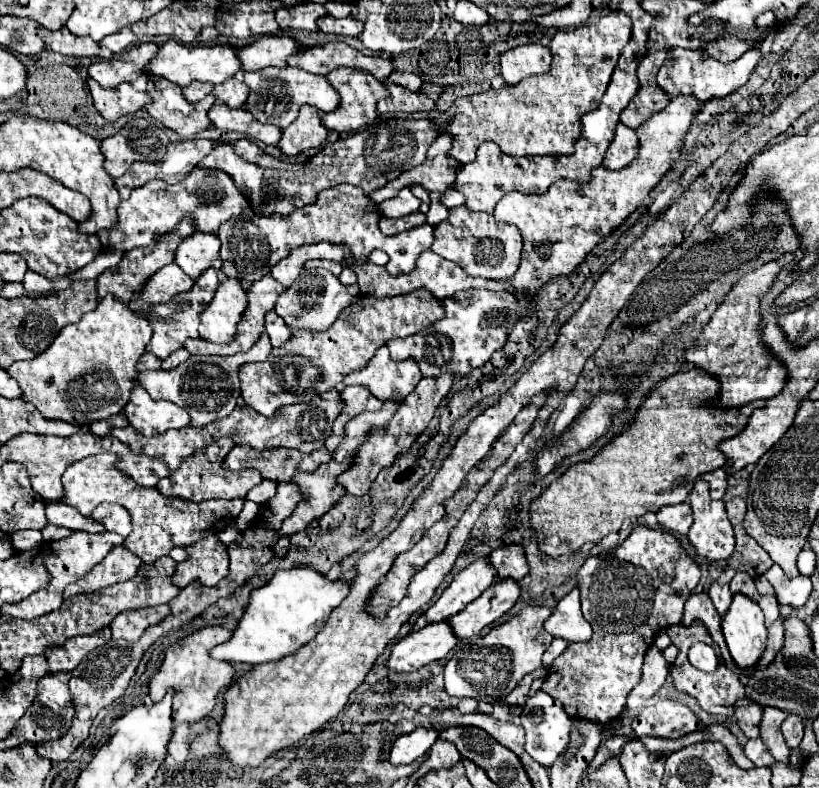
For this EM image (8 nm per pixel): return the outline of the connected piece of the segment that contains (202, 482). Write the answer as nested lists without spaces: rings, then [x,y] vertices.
[[[223,439],[223,441],[217,441],[211,447],[203,449],[201,453],[195,453],[193,457],[185,459],[183,465],[175,473],[171,473],[163,481],[159,481],[159,485],[157,485],[159,493],[163,493],[167,497],[183,497],[193,503],[201,503],[201,501],[209,501],[209,499],[245,499],[247,491],[253,485],[257,485],[259,479],[263,479],[263,477],[259,471],[252,468],[233,473],[233,471],[225,471],[221,467],[225,455],[231,451],[233,445],[235,445],[233,441]]]

